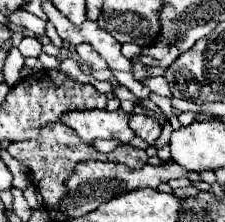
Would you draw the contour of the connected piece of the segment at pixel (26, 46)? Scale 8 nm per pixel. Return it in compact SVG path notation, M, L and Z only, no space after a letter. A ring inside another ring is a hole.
M25 36L17 48L19 48L19 52L21 52L25 58L29 58L29 56L39 56L39 52L41 52L41 42L39 42L37 38Z

